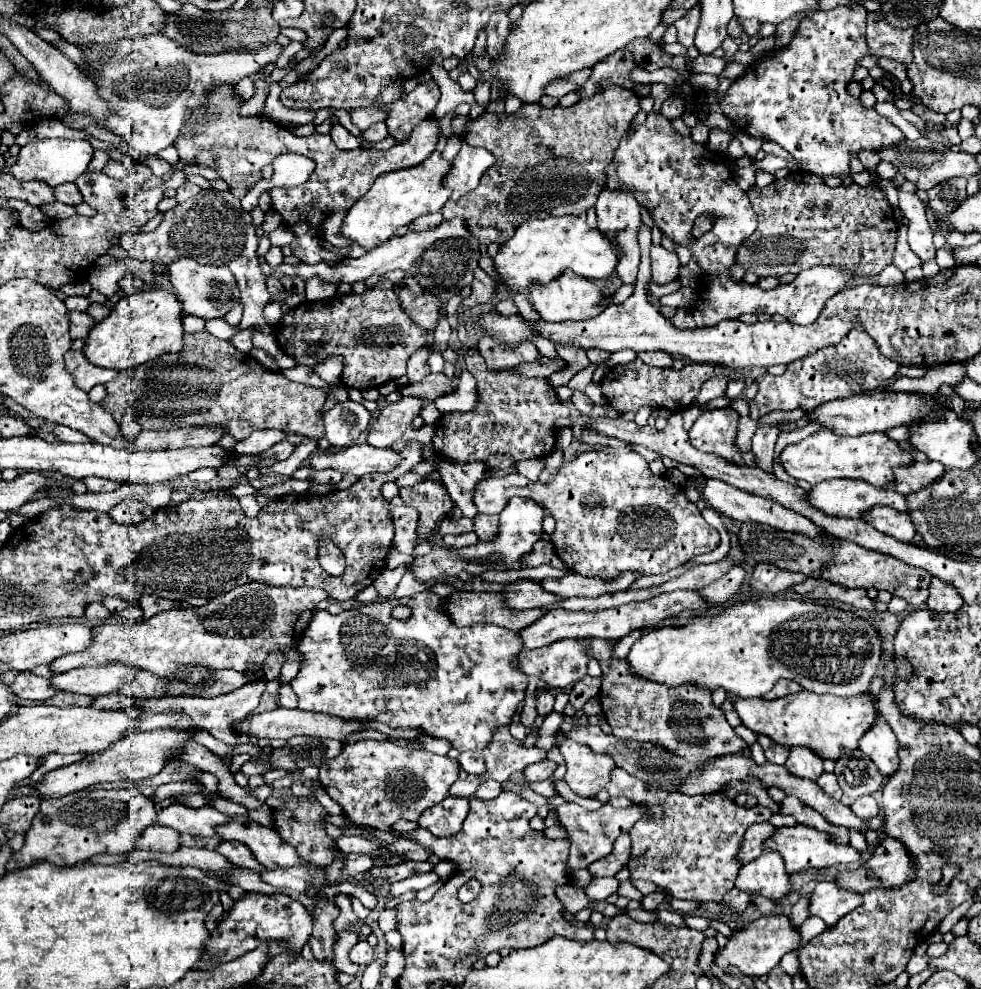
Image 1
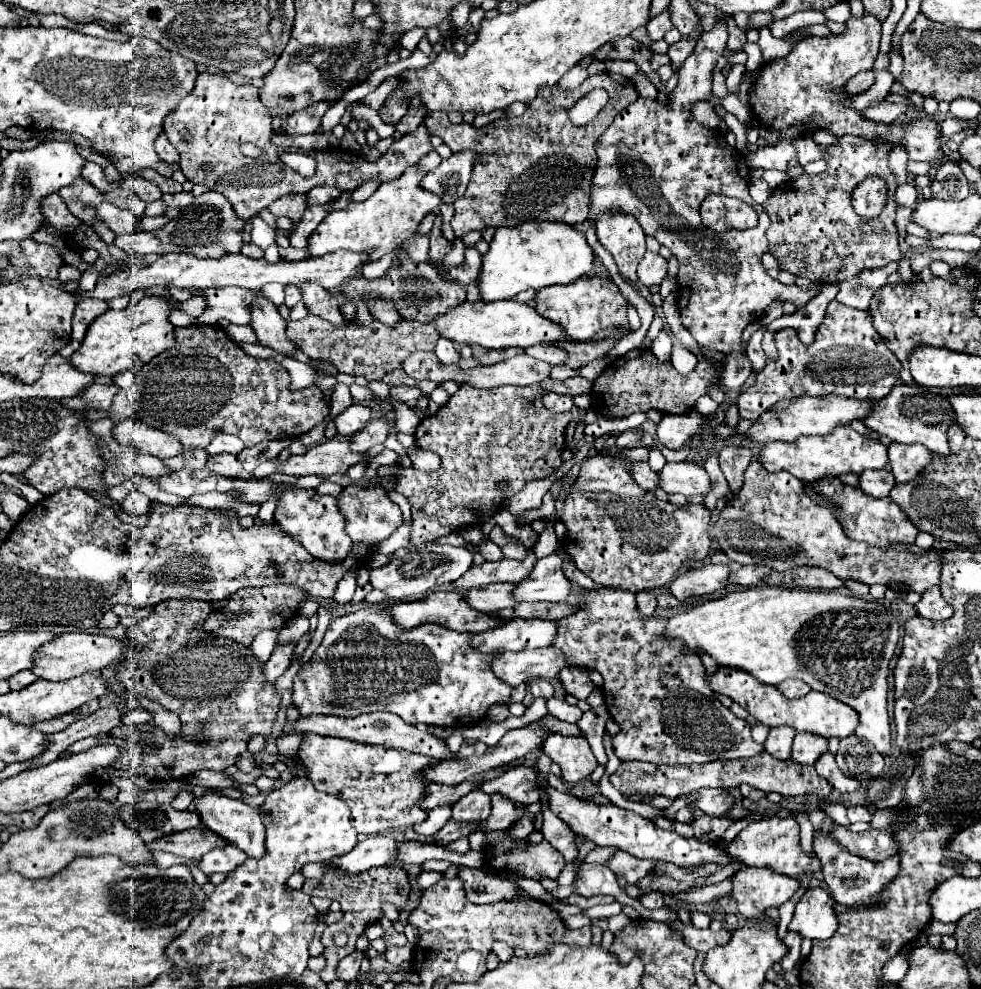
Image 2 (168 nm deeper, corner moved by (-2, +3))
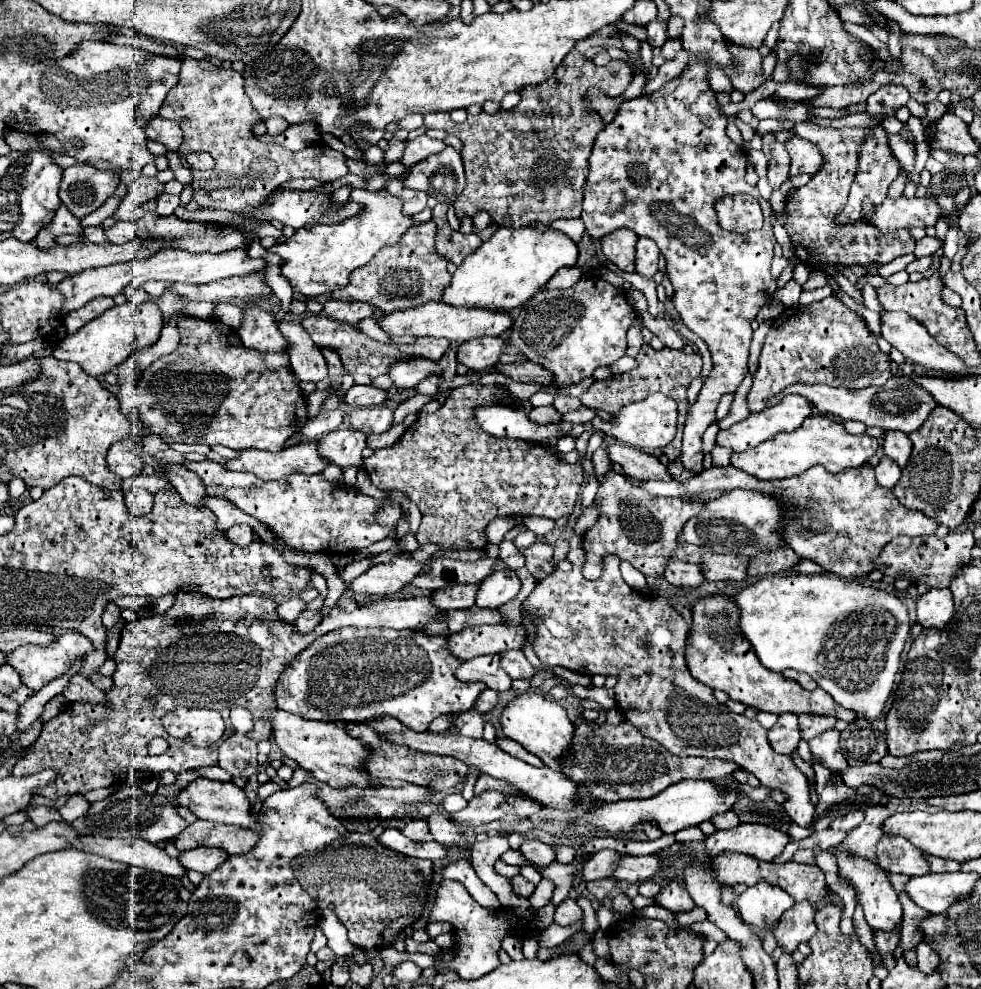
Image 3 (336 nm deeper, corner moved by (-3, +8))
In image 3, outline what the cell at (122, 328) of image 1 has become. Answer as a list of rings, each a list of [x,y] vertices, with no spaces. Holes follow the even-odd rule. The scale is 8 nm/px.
[[[124,302],[122,306],[114,306],[106,310],[102,316],[84,324],[78,332],[64,336],[52,350],[52,356],[58,360],[70,360],[82,366],[82,370],[94,378],[114,370],[128,354],[134,350],[152,346],[160,338],[162,316],[160,308],[154,302],[146,302],[142,306],[134,306]]]

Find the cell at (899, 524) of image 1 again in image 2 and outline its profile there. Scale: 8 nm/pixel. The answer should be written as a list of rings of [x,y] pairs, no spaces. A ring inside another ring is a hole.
[[[837,477],[821,479],[817,483],[815,491],[825,495],[831,503],[835,503],[839,507],[839,521],[841,521],[847,537],[851,537],[855,541],[865,541],[873,547],[887,549],[887,543],[913,543],[919,533],[917,527],[909,521],[909,517],[905,517],[905,511],[891,497],[873,499],[873,497],[865,495],[861,489],[841,483]]]

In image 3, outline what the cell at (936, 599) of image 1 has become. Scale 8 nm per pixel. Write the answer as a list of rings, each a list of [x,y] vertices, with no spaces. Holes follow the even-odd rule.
[[[928,590],[918,598],[916,622],[922,628],[946,628],[950,616],[954,614],[954,600],[952,592],[946,590]]]

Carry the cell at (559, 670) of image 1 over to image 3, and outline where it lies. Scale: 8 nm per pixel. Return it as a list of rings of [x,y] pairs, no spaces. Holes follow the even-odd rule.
[[[478,656],[466,660],[458,666],[456,676],[462,682],[482,682],[496,692],[504,692],[512,684],[510,676],[500,668],[500,656]]]

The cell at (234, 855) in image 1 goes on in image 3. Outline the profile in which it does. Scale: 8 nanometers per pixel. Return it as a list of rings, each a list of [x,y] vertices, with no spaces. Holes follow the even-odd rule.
[[[194,848],[194,850],[186,850],[178,856],[178,862],[186,870],[196,870],[202,874],[210,874],[224,860],[226,860],[226,852],[222,852],[220,848]]]

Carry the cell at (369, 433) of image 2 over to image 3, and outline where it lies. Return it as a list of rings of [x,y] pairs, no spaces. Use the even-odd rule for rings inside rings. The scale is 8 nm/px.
[[[338,428],[318,442],[318,452],[330,460],[330,464],[336,464],[340,468],[354,466],[360,468],[362,462],[362,450],[366,448],[366,434],[354,428]]]

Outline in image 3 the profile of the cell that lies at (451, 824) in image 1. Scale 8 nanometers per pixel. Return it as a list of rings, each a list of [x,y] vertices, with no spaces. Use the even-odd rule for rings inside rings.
[[[426,820],[406,822],[406,824],[400,828],[400,832],[402,832],[406,838],[410,838],[410,840],[420,842],[420,840],[424,840],[424,838],[428,836],[428,822],[426,822]]]

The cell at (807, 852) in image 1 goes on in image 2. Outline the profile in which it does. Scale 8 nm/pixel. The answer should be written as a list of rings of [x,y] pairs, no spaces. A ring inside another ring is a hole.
[[[769,817],[757,823],[749,823],[737,837],[727,845],[727,851],[733,857],[739,857],[745,861],[745,865],[751,867],[763,867],[769,865],[773,871],[789,877],[799,877],[803,873],[815,873],[821,869],[821,861],[817,861],[817,855],[805,853],[799,845],[799,823],[793,817],[779,819]]]

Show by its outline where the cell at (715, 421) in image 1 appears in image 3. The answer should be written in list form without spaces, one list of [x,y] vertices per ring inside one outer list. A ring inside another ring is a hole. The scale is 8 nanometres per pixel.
[[[652,394],[642,402],[634,402],[628,404],[626,408],[622,408],[622,412],[618,412],[618,416],[614,416],[612,420],[602,420],[598,416],[592,418],[592,428],[594,432],[600,432],[608,438],[620,440],[624,444],[636,446],[636,448],[662,448],[668,446],[676,434],[676,404],[674,400],[670,400],[664,394]]]

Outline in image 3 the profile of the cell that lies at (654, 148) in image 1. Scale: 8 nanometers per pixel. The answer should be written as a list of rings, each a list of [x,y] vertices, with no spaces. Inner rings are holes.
[[[694,60],[688,70],[678,78],[664,84],[658,92],[650,96],[638,96],[624,102],[612,120],[596,136],[592,156],[588,160],[588,178],[584,188],[584,208],[582,220],[586,232],[592,238],[602,238],[618,228],[630,228],[638,236],[646,236],[656,242],[660,254],[666,258],[666,276],[674,286],[672,302],[682,316],[682,322],[698,334],[710,348],[714,368],[710,370],[704,386],[690,406],[684,426],[682,444],[682,464],[686,470],[698,474],[702,472],[702,434],[716,420],[716,406],[722,394],[734,392],[748,372],[748,348],[752,342],[750,322],[756,318],[758,310],[768,304],[774,296],[776,278],[770,274],[772,248],[776,238],[772,234],[770,218],[772,208],[760,198],[756,186],[746,184],[746,154],[736,146],[726,134],[726,116],[716,102],[714,92],[708,82],[708,64]],[[728,194],[750,194],[762,204],[764,228],[746,234],[734,234],[720,228],[714,204],[718,198]]]

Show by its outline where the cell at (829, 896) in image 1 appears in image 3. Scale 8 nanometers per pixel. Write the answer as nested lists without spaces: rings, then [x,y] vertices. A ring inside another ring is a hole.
[[[806,900],[802,904],[794,904],[774,928],[774,938],[778,942],[778,948],[792,954],[796,952],[800,942],[806,944],[816,934],[814,912],[816,908],[812,904],[806,904]]]

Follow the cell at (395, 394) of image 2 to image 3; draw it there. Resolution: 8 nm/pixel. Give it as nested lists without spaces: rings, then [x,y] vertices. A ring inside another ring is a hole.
[[[352,386],[346,394],[344,394],[344,402],[352,408],[360,408],[360,406],[376,406],[382,404],[386,400],[386,392],[378,390],[374,386]]]

